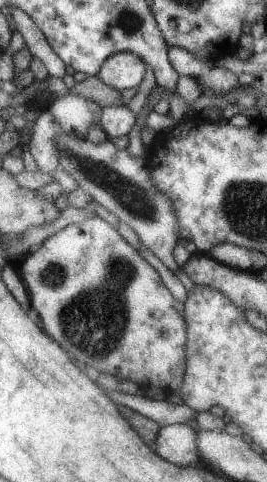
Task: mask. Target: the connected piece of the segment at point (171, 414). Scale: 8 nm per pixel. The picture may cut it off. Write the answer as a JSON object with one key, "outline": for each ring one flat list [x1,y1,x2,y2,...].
{"outline":[[107,392,107,395,117,404,129,407,133,411,155,420,161,427,173,424,187,424,195,419,197,410,187,404,174,404,165,400,154,400,145,396,134,396,123,392]]}

